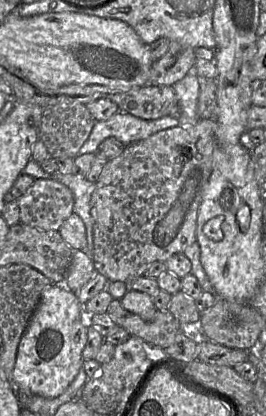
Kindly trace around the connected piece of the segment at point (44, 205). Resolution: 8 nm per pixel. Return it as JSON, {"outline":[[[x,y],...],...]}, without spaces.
{"outline":[[[35,179],[33,184],[18,198],[20,222],[40,230],[59,231],[62,223],[74,212],[74,196],[63,183],[54,179]]]}

